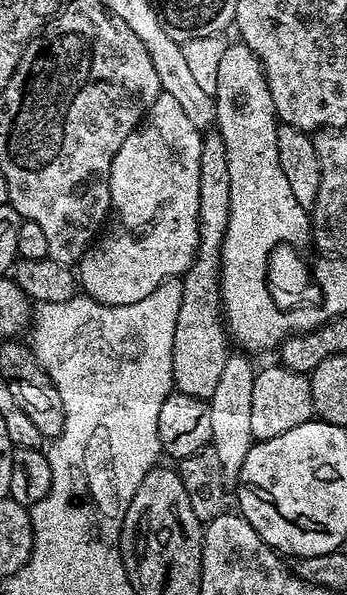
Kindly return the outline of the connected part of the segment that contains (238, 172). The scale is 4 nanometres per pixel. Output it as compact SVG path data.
M241 41L231 42L224 49L224 57L220 57L220 74L216 77L216 93L214 96L214 104L216 105L216 131L221 135L224 145L226 146L226 152L228 153L228 178L232 181L232 197L230 198L230 212L228 213L228 229L224 233L224 245L222 246L222 310L224 312L224 326L228 332L229 338L234 339L239 343L241 350L246 353L255 353L254 351L270 351L273 352L277 348L278 344L284 342L289 335L292 335L292 329L290 334L284 329L274 329L274 319L270 315L266 315L266 311L260 311L256 309L252 303L250 303L250 297L248 297L248 273L246 269L248 267L254 267L254 261L258 261L258 267L260 267L260 275L262 277L268 277L271 272L271 266L269 265L270 255L274 250L281 247L286 248L287 258L291 258L296 255L296 249L294 248L297 238L308 231L308 211L307 208L300 205L300 201L296 201L296 197L292 194L292 189L288 185L288 177L284 177L284 169L280 169L280 153L276 153L276 133L280 126L280 120L276 115L276 105L272 105L272 93L268 89L268 81L266 80L266 74L262 68L262 63L256 57L256 53L252 53L252 49L248 49L245 43Z

